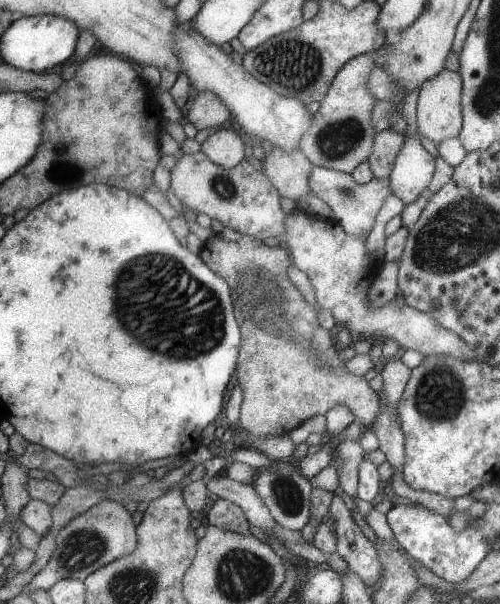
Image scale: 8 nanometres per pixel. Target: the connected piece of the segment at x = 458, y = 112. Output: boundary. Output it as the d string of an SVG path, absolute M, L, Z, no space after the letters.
M442 69L436 77L424 81L418 96L417 123L418 132L422 137L442 143L444 139L459 137L460 129L464 125L464 112L460 107L460 95L464 93L464 80L458 73Z

